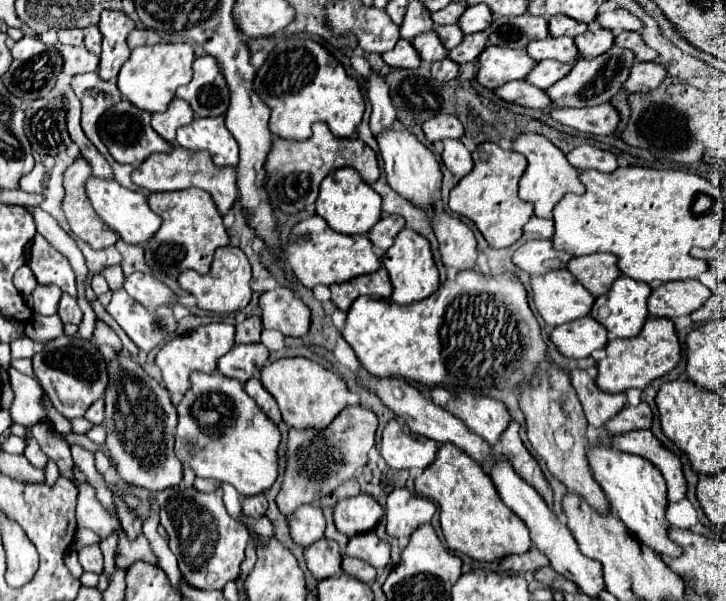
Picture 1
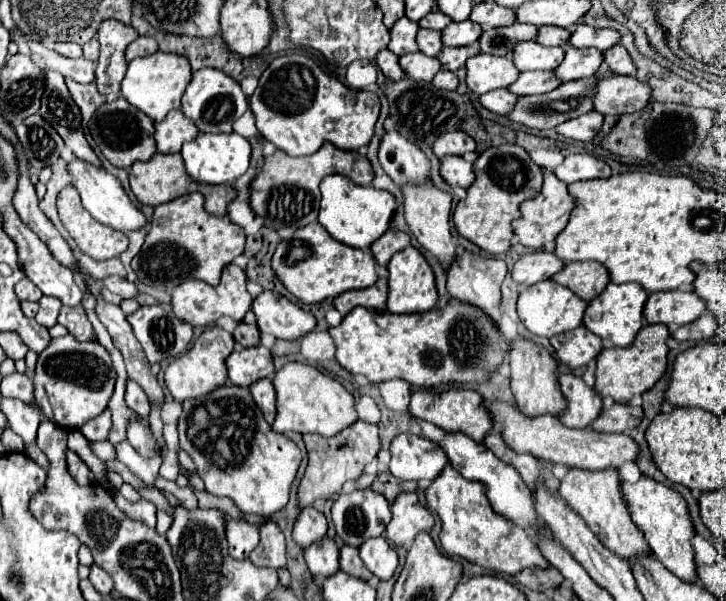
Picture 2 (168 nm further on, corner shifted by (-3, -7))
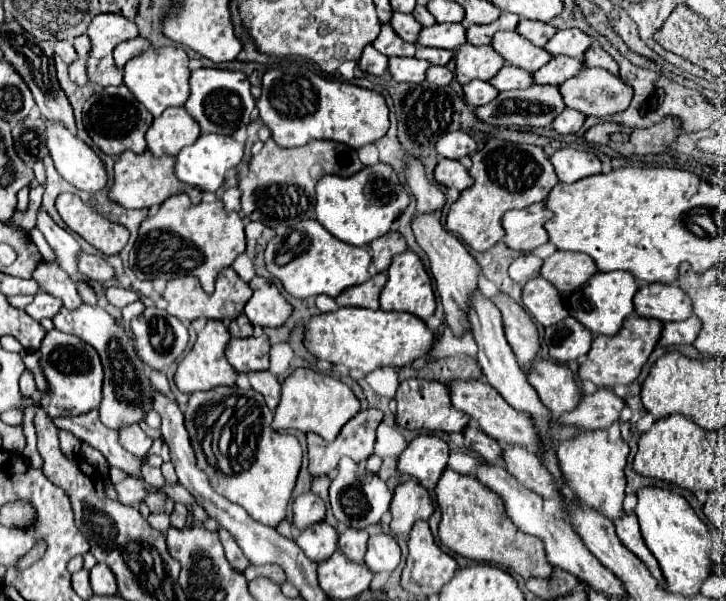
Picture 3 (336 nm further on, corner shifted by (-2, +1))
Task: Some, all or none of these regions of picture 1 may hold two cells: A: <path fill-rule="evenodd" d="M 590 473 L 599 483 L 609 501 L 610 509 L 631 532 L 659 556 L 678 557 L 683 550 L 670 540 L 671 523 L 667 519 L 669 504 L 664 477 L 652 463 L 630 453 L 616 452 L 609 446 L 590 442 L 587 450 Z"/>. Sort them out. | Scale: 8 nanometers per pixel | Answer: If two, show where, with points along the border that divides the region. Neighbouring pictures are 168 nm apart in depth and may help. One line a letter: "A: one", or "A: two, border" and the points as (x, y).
A: one

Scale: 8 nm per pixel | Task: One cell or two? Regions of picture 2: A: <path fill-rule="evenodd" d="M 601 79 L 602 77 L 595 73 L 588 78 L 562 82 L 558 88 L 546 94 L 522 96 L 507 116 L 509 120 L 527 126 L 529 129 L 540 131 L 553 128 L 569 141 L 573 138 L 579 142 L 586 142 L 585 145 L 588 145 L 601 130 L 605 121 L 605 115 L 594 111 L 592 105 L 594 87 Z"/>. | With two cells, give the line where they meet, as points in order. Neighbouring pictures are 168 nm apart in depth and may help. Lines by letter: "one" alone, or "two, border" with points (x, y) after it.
A: two, border (593, 111), (587, 111), (577, 117), (562, 121), (556, 128)

